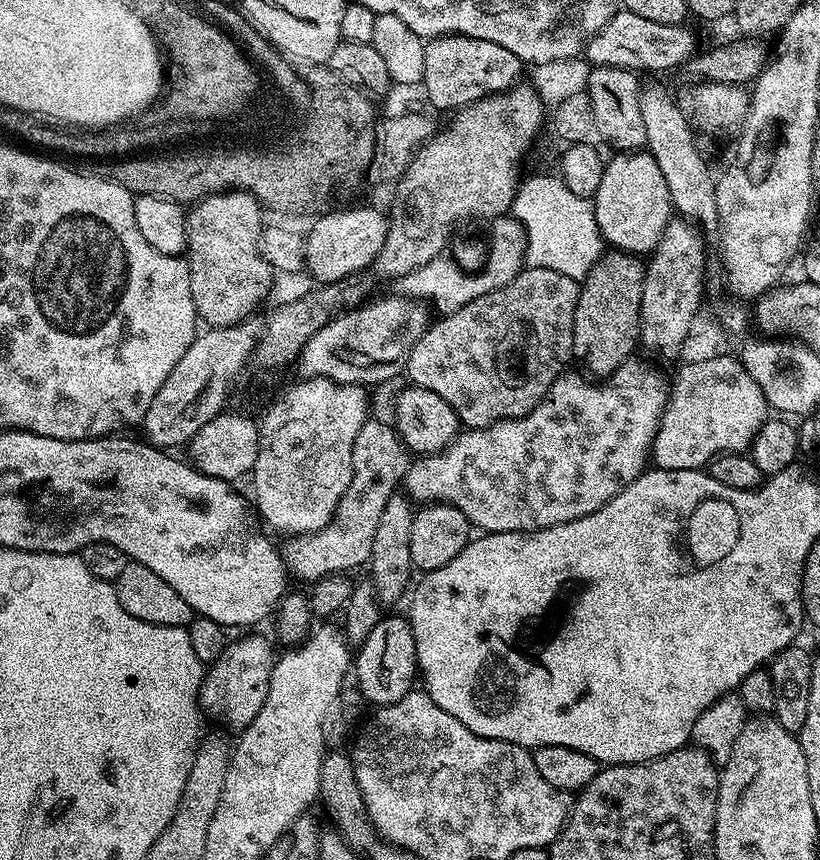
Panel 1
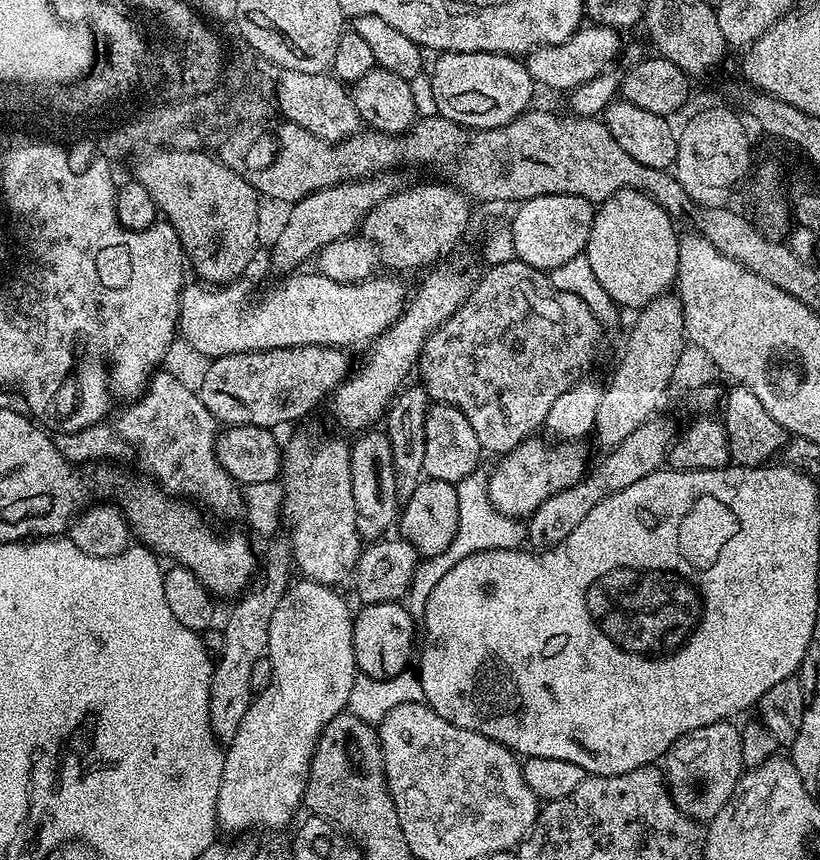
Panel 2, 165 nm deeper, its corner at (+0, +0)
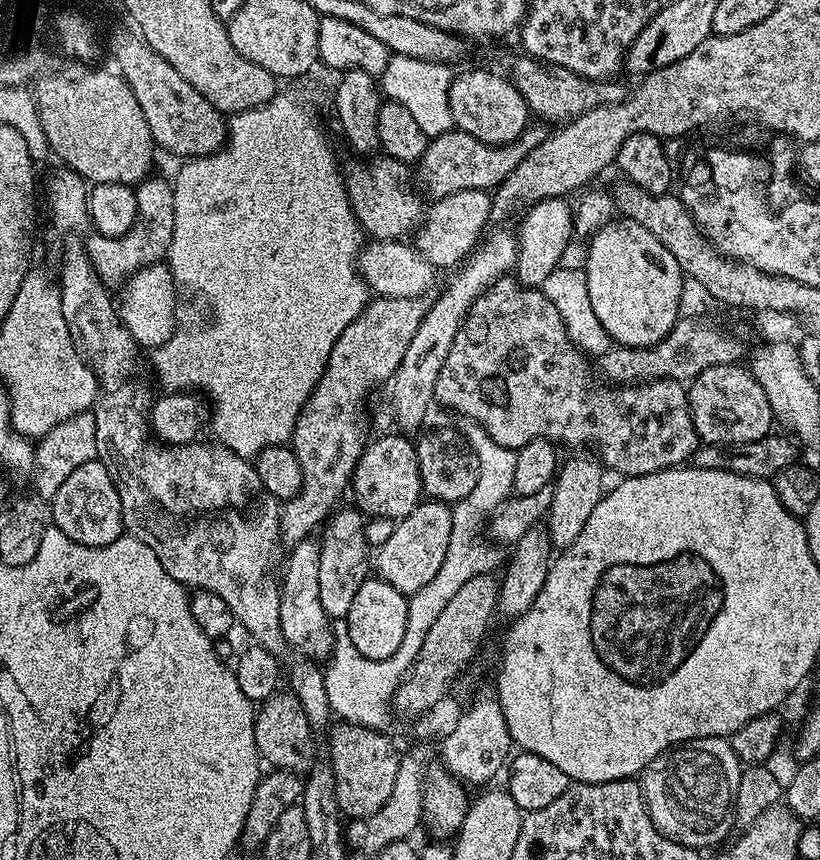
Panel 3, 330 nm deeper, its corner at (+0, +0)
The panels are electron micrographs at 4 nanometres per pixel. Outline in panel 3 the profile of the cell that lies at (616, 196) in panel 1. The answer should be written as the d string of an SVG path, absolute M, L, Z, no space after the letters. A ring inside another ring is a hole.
M627 218L609 220L587 244L588 261L583 261L582 267L590 306L594 306L594 314L598 314L606 334L626 348L650 348L658 343L682 316L680 295L686 277L674 254L646 226Z

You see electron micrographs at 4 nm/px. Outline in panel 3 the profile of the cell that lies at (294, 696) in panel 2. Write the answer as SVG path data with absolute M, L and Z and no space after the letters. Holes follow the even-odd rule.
M309 538L307 540L303 540L302 542L298 542L296 545L291 547L292 552L288 556L288 569L284 572L284 580L279 581L280 585L280 617L282 618L282 634L286 638L286 642L288 643L289 649L295 650L300 653L302 656L306 656L309 658L319 658L318 656L327 657L332 650L332 641L333 641L333 625L330 623L330 618L326 614L326 610L322 608L322 602L320 601L320 587L318 586L318 558L320 557L320 545L317 543L315 539Z

